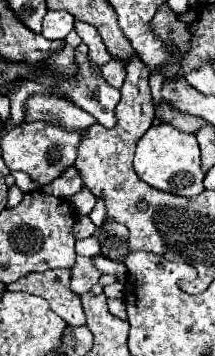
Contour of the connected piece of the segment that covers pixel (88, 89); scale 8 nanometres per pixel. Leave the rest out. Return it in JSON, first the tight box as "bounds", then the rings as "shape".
{"bounds":[51,45,121,127],"shape":[[[79,45],[79,75],[71,81],[61,81],[51,91],[71,99],[75,105],[97,117],[97,123],[103,123],[103,127],[115,127],[115,107],[121,99],[121,93],[106,82],[100,67],[89,63],[87,45]]]}

